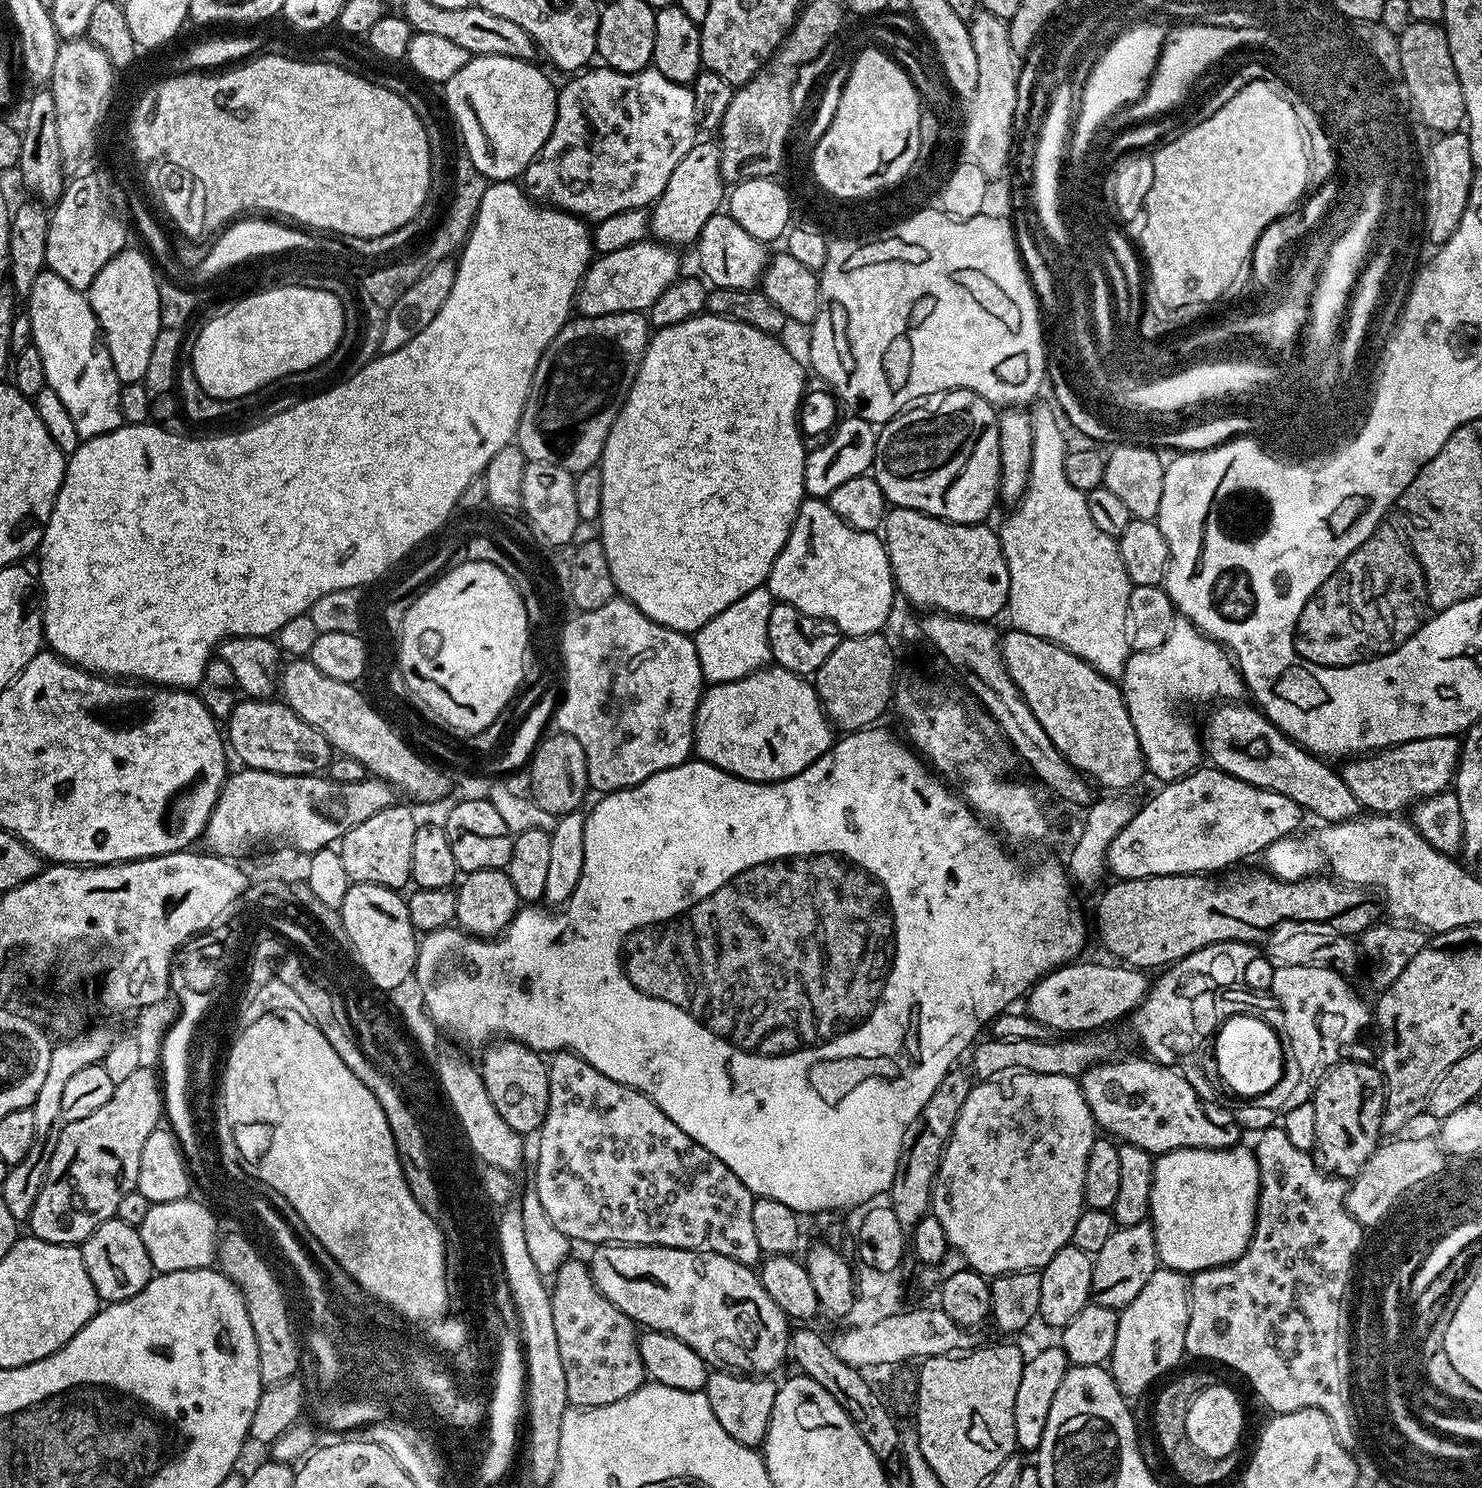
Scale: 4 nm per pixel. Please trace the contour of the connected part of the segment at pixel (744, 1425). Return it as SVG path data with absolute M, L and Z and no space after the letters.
M712 1370L708 1373L703 1391L708 1394L714 1418L722 1422L722 1430L726 1430L730 1438L742 1442L747 1448L759 1449L768 1433L777 1387L777 1381L772 1381L772 1378L757 1378L752 1374L737 1374L731 1370Z

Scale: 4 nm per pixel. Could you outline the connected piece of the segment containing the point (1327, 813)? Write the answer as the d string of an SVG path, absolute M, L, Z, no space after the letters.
M1224 702L1216 708L1204 720L1204 729L1199 729L1198 735L1202 745L1203 755L1211 767L1222 770L1234 778L1242 778L1242 782L1250 782L1255 788L1265 788L1278 794L1286 794L1305 813L1313 812L1317 821L1337 824L1343 820L1354 820L1361 815L1362 809L1358 798L1350 794L1350 786L1344 784L1344 777L1339 771L1331 768L1331 763L1325 762L1321 757L1312 755L1311 752L1301 748L1285 736L1279 728L1269 722L1267 716L1259 707L1245 702Z

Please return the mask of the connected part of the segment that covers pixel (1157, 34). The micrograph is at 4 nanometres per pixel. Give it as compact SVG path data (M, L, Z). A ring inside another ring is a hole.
M1141 22L1129 28L1100 55L1100 60L1092 68L1078 96L1078 111L1074 116L1074 131L1070 136L1070 154L1072 150L1074 159L1080 160L1087 154L1096 131L1107 120L1109 123L1121 108L1139 100L1148 89L1166 39L1166 28L1160 24L1163 23Z

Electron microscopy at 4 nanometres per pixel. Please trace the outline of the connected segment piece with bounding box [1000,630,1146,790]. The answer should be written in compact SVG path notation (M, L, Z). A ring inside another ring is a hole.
M1008 630L1000 641L1000 653L1004 659L1006 670L1018 686L1026 706L1034 710L1034 718L1050 734L1050 742L1062 750L1062 754L1077 770L1091 778L1104 790L1132 790L1143 776L1146 776L1144 755L1138 746L1138 734L1134 734L1134 722L1130 722L1130 714L1124 705L1124 693L1113 681L1097 672L1082 658L1078 658L1070 650L1058 646L1049 640L1038 638L1034 634Z

